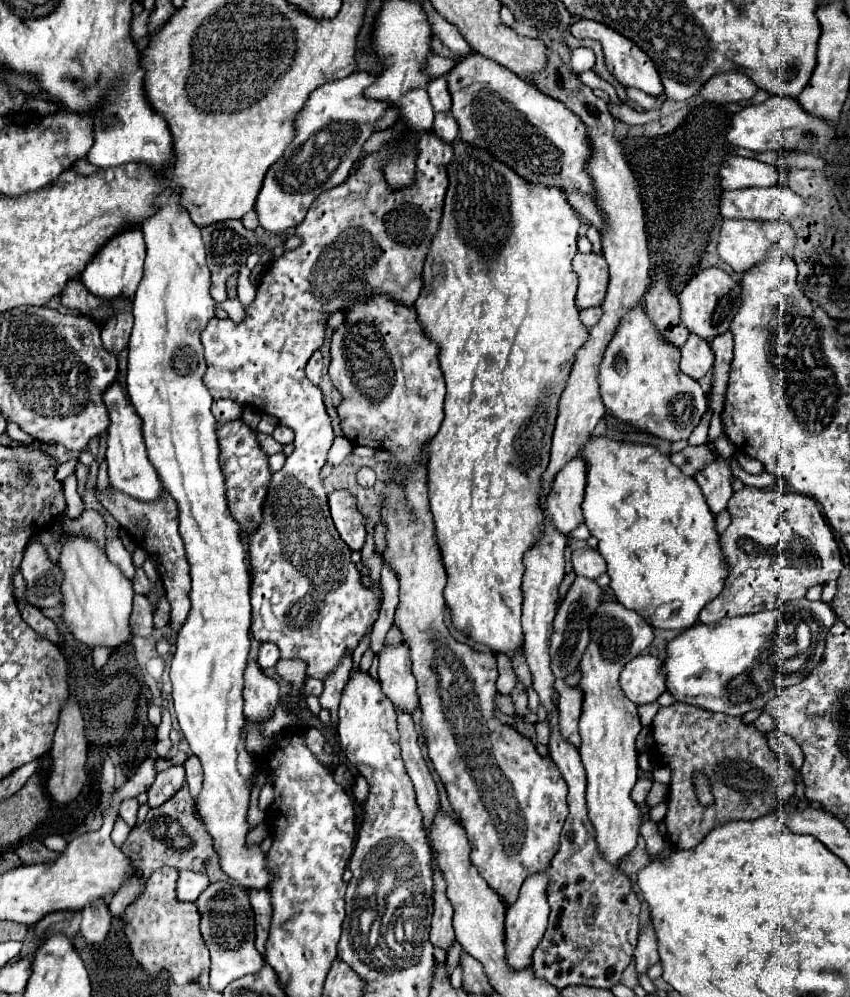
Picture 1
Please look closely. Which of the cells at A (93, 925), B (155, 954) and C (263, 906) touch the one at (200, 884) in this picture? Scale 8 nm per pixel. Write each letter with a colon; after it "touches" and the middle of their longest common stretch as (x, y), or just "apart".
A: apart
B: touches (176, 892)
C: apart

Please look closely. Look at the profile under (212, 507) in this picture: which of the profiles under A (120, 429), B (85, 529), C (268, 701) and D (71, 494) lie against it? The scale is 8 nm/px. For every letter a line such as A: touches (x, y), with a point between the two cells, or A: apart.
A: touches (143, 438)
B: apart
C: touches (242, 689)
D: apart

